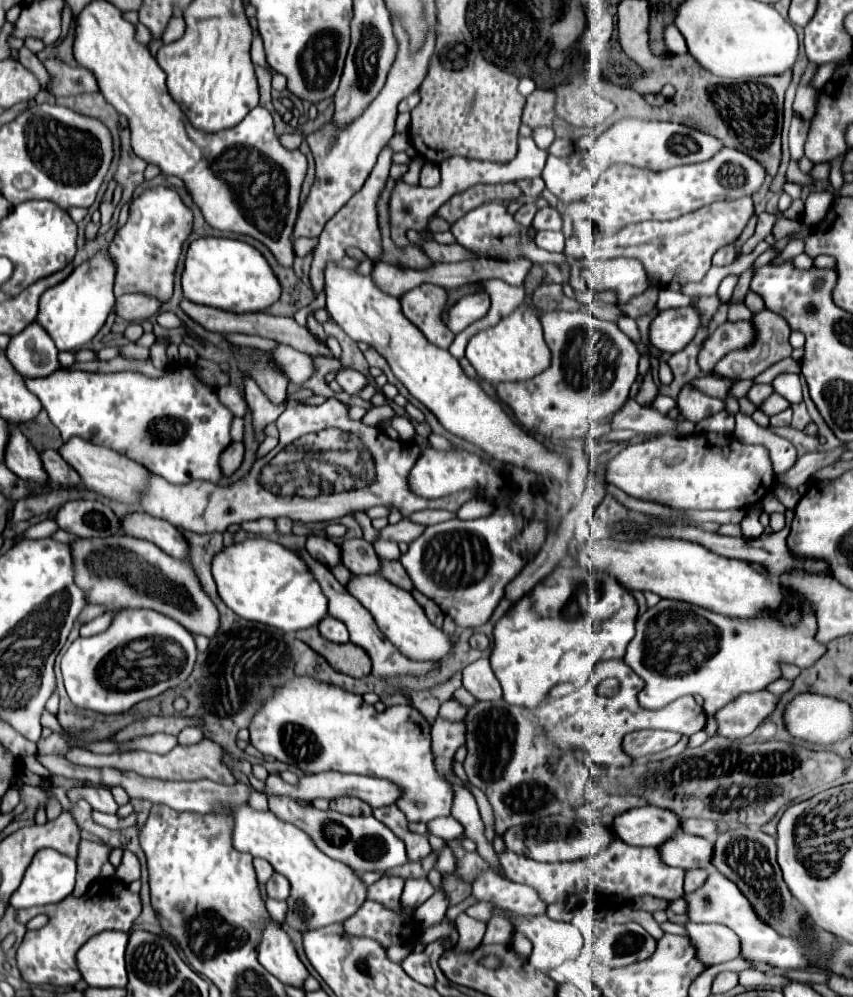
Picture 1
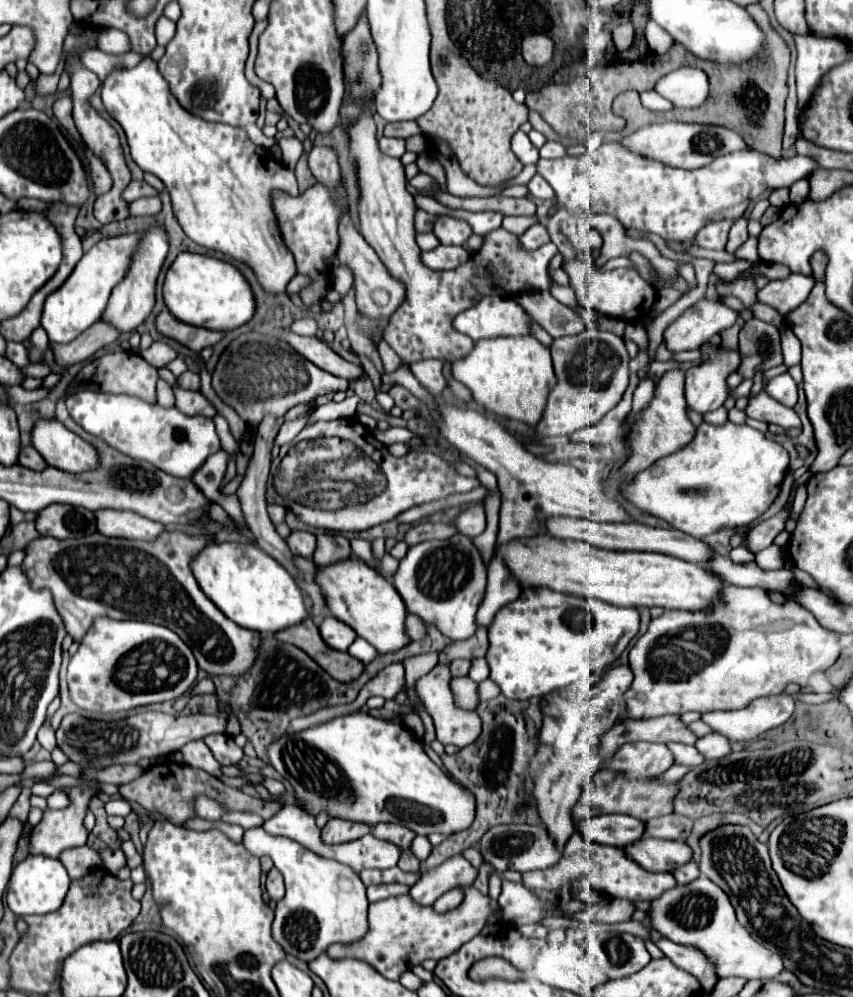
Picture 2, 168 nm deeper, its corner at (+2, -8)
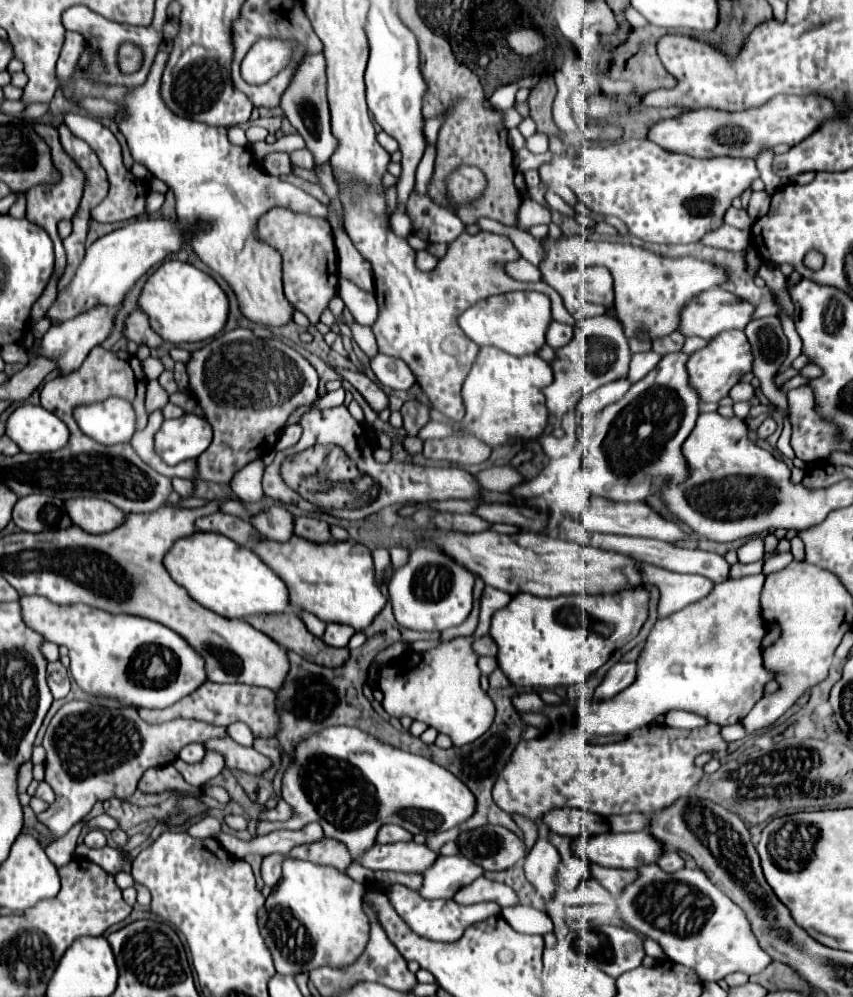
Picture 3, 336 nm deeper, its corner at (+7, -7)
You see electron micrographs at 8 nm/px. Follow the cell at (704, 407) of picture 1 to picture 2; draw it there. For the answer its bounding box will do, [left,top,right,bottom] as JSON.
[685,346,739,414]

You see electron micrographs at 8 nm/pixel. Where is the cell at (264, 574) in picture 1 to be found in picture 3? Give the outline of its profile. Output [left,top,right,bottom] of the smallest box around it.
[164,531,290,619]

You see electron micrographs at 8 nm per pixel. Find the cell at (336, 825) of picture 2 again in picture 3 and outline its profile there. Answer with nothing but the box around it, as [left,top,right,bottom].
[290,839,352,871]

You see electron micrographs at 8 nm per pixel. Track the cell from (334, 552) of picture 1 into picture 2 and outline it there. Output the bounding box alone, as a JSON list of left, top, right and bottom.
[285,530,315,558]

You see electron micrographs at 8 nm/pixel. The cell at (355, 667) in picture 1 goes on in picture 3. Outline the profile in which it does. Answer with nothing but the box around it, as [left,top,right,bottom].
[248,613,350,669]

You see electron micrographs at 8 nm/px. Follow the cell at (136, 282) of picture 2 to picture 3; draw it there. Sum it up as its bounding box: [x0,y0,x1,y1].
[38,303,122,373]

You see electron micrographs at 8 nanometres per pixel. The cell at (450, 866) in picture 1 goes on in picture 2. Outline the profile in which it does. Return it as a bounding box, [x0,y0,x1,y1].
[329,886,501,980]

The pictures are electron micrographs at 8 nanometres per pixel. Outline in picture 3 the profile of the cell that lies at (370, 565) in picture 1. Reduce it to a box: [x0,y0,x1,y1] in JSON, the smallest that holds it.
[296,517,332,543]

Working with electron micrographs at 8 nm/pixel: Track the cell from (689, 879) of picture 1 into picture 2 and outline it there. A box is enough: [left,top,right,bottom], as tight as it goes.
[673,862,699,884]

